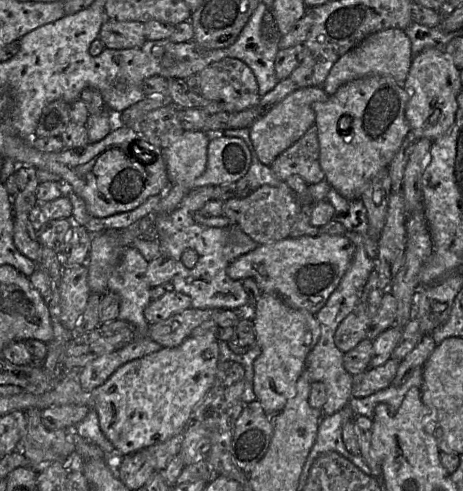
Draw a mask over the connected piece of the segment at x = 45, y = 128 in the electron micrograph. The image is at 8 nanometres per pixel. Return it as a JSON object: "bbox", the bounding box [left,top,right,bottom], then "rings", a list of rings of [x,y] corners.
{"bbox":[35,100,70,137],"rings":[[[55,100],[43,108],[35,136],[60,137],[70,122],[70,104]]]}

